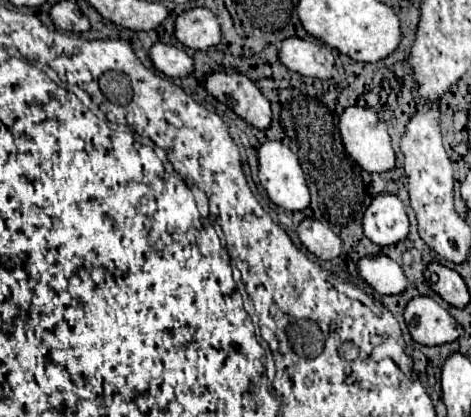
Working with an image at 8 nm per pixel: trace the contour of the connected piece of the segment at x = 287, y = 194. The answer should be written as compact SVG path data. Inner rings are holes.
M265 141L257 149L259 181L269 199L289 211L303 211L309 205L309 187L297 157L279 141Z

